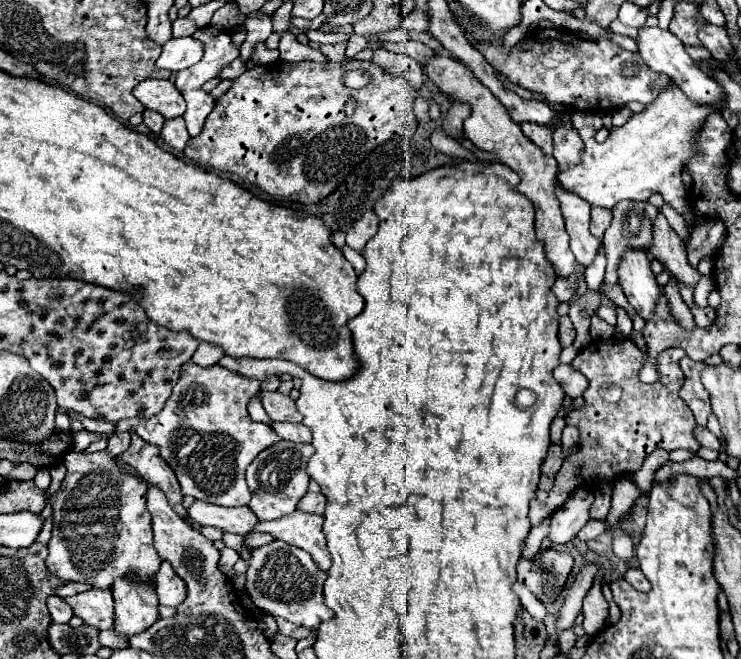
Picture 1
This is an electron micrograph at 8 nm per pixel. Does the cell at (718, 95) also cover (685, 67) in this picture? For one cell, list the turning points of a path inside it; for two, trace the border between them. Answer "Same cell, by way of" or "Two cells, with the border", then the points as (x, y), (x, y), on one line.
Same cell, by way of (715, 92)

